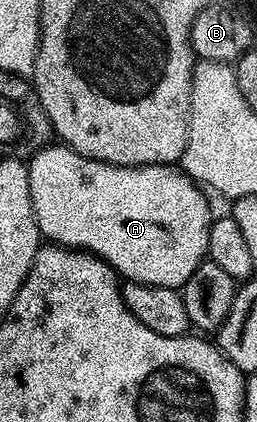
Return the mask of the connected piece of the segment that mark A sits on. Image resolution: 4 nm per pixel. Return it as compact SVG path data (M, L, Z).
M52 142L49 143L48 147L41 148L27 161L27 166L30 202L34 210L36 225L45 241L62 244L65 248L82 248L85 252L92 252L96 256L102 257L115 270L116 275L125 281L133 280L150 286L166 286L177 290L183 289L190 274L194 274L194 270L198 270L198 266L204 263L208 255L208 239L210 238L210 226L214 219L214 211L212 212L207 198L204 197L205 189L179 167L170 164L144 164L140 168L123 168L117 164L103 164L78 154L73 148L60 142Z

